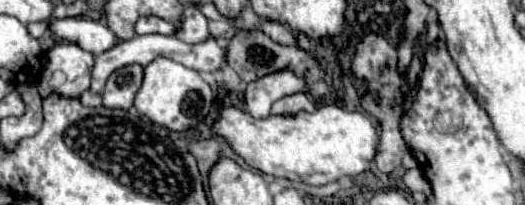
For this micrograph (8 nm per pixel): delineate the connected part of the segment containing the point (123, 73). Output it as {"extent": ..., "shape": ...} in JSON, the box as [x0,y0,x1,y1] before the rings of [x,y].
{"extent":[103,65,143,109],"shape":[[[127,65],[113,71],[103,89],[103,105],[109,109],[129,109],[133,105],[133,97],[139,91],[143,81],[141,65]]]}

